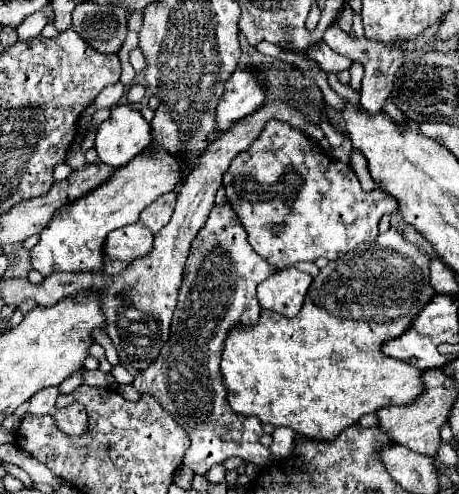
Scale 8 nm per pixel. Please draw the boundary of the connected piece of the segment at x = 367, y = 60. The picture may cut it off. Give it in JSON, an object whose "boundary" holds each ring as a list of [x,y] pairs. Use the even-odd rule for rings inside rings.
{"boundary":[[[332,23],[330,29],[324,33],[324,41],[328,43],[328,47],[336,53],[352,59],[352,61],[360,61],[364,65],[364,79],[362,79],[362,89],[360,89],[360,103],[364,107],[366,113],[374,115],[374,113],[382,113],[386,101],[392,97],[392,85],[394,85],[394,75],[398,71],[398,67],[404,61],[404,55],[400,51],[400,45],[384,45],[380,41],[368,41],[368,39],[356,39],[352,35],[348,35],[346,31],[340,29],[338,23]]]}

